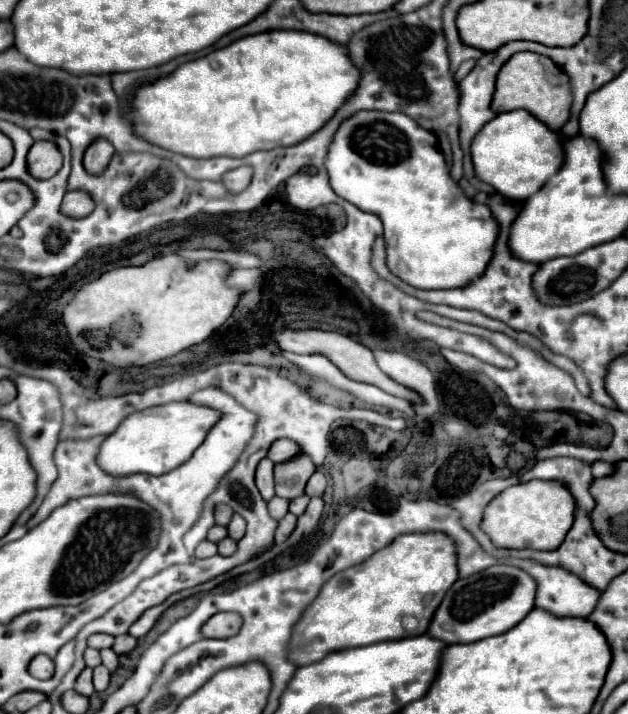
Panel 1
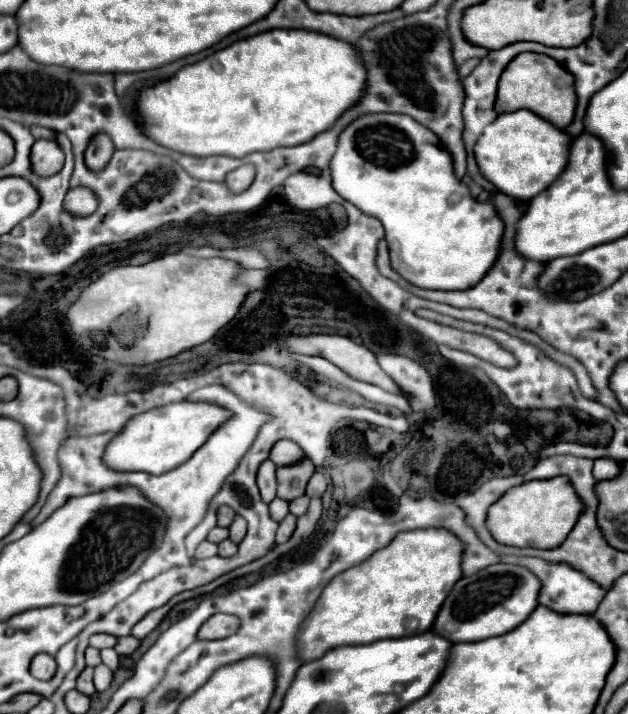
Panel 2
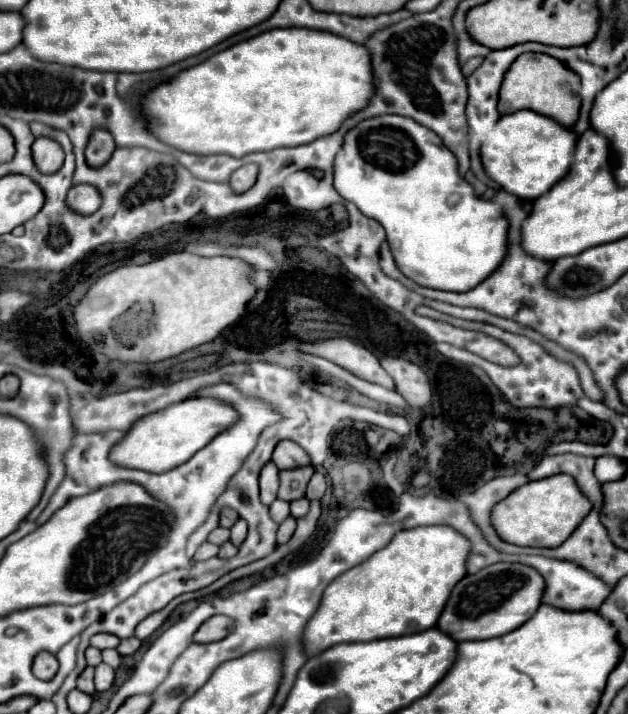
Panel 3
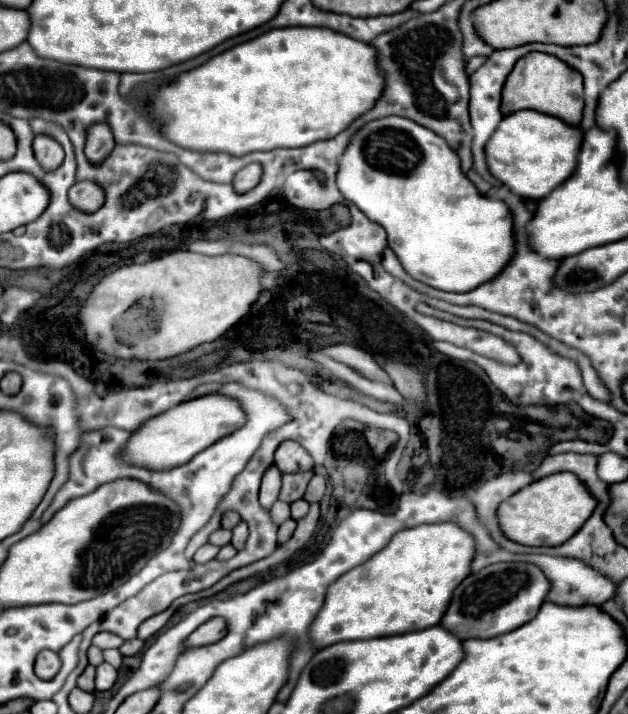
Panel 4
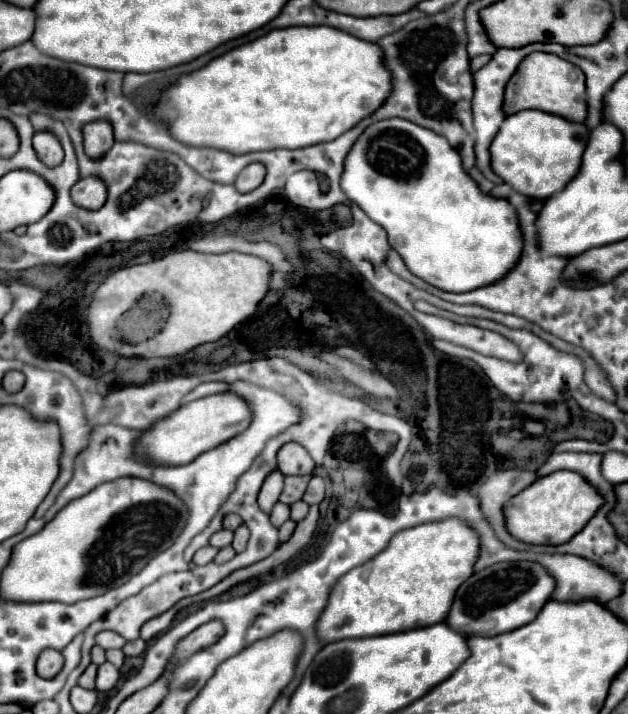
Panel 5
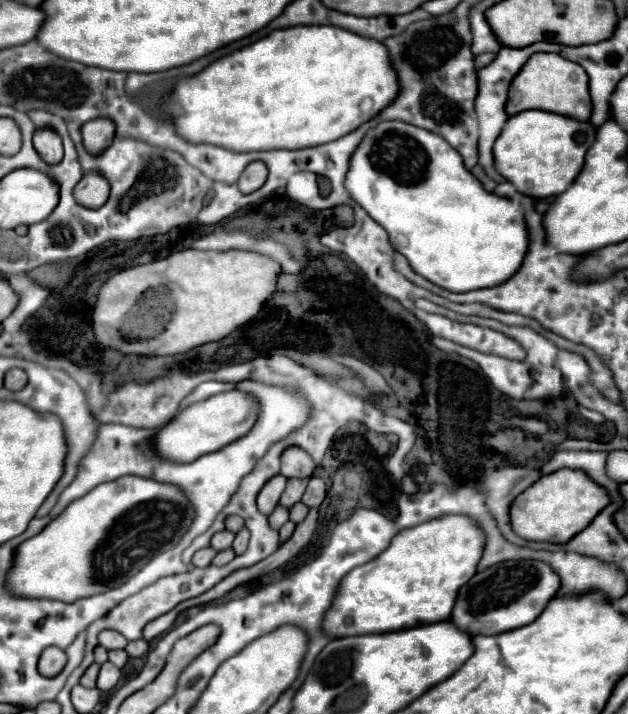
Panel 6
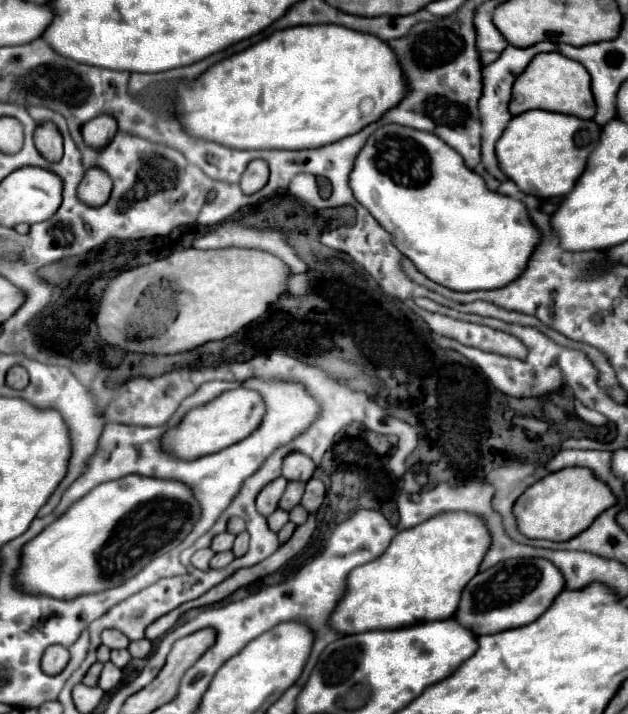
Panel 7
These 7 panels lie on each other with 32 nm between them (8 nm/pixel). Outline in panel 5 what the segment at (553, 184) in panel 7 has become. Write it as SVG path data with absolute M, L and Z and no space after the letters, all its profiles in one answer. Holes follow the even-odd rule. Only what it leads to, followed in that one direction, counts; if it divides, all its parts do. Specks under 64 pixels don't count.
M518 112L504 120L490 146L492 168L518 194L546 200L576 176L588 140L590 128L586 124L576 124L548 112Z

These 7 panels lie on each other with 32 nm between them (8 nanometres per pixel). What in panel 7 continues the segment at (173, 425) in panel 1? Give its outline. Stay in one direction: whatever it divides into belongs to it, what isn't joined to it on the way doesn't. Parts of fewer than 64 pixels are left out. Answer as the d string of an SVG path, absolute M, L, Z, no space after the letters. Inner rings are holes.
M236 388L230 392L220 394L216 400L190 410L182 422L180 428L172 428L168 436L164 436L164 444L168 444L168 452L176 454L182 460L194 460L206 454L220 452L246 436L250 436L262 422L266 414L266 404L262 396L256 390L250 388Z

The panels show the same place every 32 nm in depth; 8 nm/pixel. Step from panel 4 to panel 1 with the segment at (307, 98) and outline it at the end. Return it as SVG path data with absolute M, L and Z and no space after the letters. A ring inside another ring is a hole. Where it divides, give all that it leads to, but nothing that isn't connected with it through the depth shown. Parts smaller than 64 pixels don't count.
M262 32L240 38L230 46L216 50L194 62L186 62L170 76L142 86L132 108L126 110L128 120L134 112L136 134L160 148L190 158L232 156L244 158L256 150L272 150L276 146L294 146L318 132L340 106L352 96L360 84L362 72L350 60L344 44L332 42L312 32Z

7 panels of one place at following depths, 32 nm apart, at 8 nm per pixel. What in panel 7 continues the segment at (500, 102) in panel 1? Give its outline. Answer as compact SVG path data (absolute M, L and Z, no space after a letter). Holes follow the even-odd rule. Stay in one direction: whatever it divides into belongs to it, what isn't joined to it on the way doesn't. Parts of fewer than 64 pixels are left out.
M538 54L514 84L510 114L518 116L534 108L572 114L580 118L594 118L596 102L592 96L592 82L588 70L580 62L562 54Z

